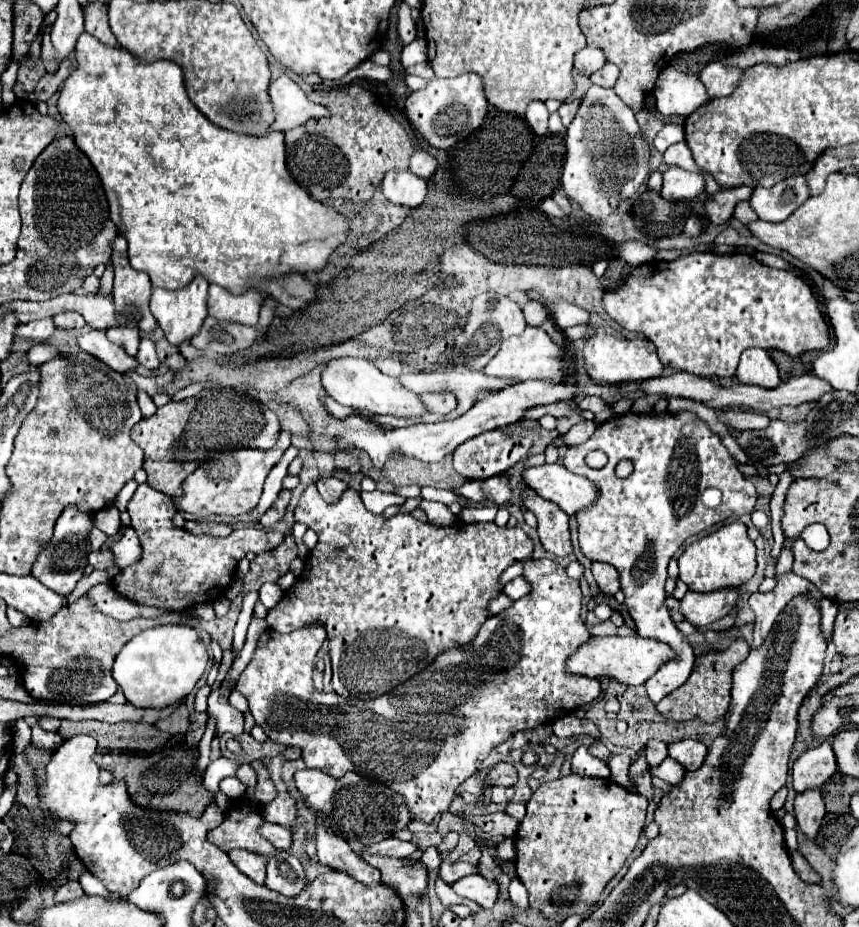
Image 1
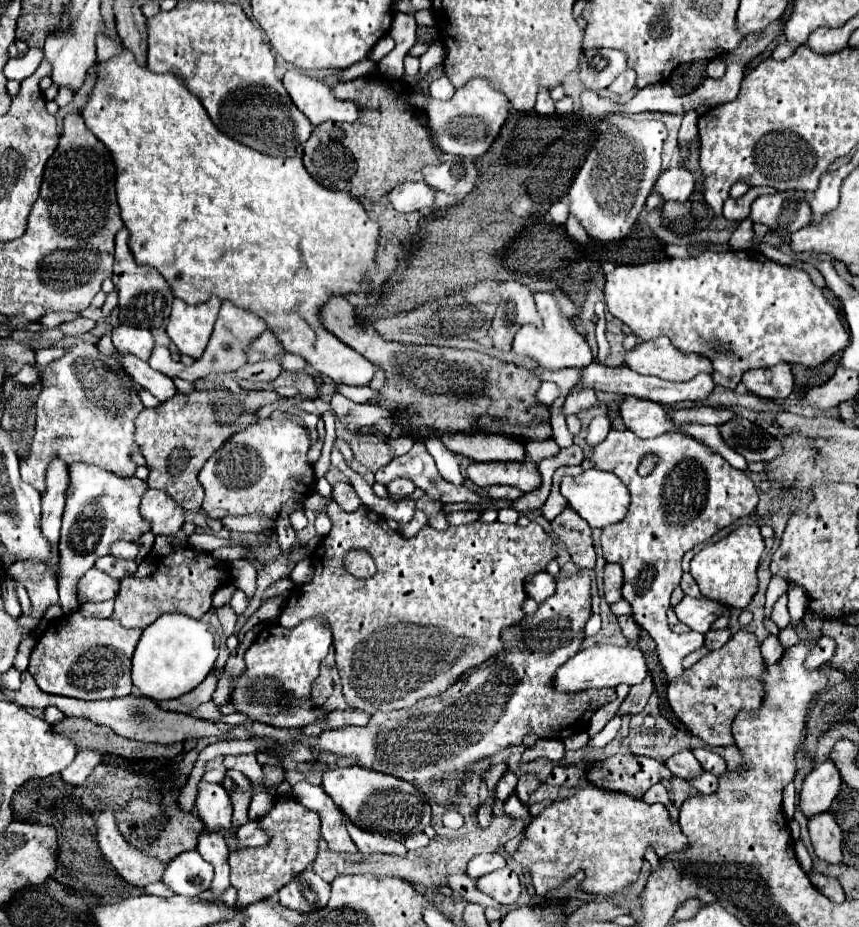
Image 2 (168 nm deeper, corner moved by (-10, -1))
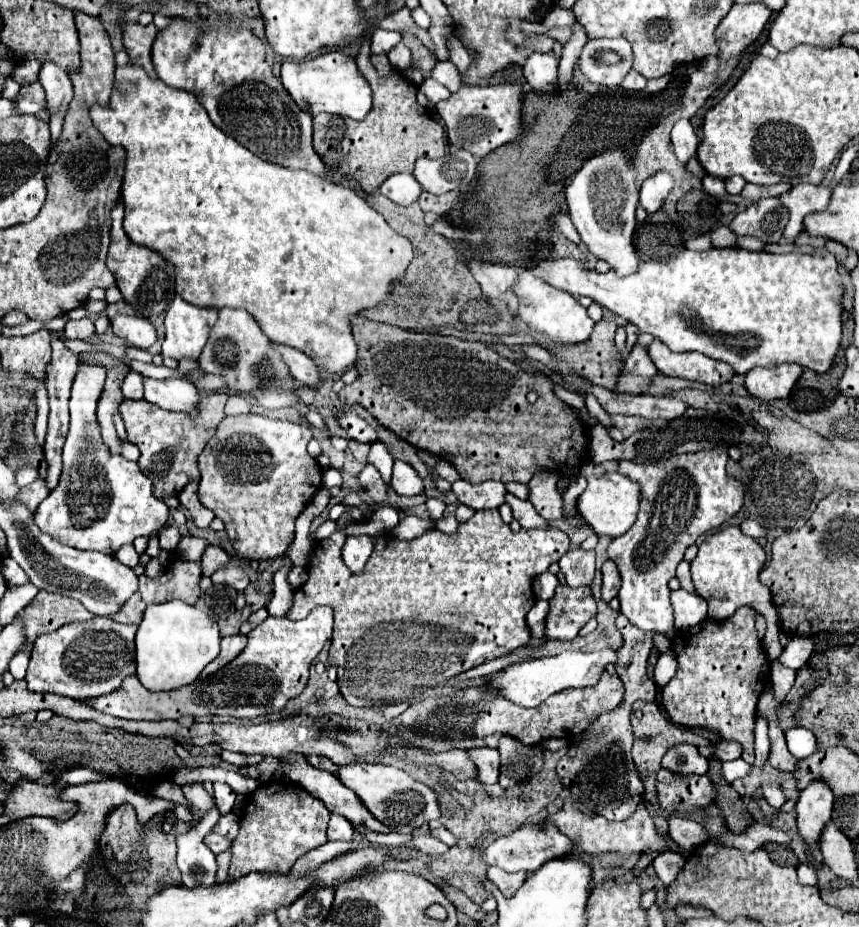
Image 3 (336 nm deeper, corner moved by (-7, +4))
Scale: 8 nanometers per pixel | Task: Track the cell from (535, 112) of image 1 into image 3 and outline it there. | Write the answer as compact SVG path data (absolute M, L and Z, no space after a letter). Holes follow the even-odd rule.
M552 51L534 53L524 63L524 77L536 93L548 93L556 89L556 67L558 67L558 61Z

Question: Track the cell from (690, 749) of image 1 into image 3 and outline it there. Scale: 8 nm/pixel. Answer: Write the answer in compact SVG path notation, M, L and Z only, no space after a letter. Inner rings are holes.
M722 741L722 745L716 745L716 747L698 747L698 751L706 759L734 761L734 759L740 757L742 747L738 747L738 743L734 743L734 741Z

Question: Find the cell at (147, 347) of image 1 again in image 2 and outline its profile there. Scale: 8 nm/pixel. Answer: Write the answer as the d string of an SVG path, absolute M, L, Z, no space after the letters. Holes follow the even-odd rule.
M223 302L221 312L219 312L217 322L215 322L215 328L213 328L213 334L211 334L211 340L209 340L209 346L207 346L205 354L193 366L187 368L181 362L173 362L171 356L169 356L169 350L165 346L155 346L155 350L153 350L151 358L149 358L149 366L161 370L163 374L167 374L171 378L179 376L179 378L183 378L187 382L195 382L199 378L205 378L209 372L233 372L233 370L241 368L243 364L247 364L245 348L257 336L261 336L261 332L265 332L265 330L267 330L267 326L265 326L265 322L257 314L241 310L241 308L233 306L231 302Z

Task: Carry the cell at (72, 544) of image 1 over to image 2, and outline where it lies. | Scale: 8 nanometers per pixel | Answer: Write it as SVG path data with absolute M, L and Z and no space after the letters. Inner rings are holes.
M77 462L69 466L69 494L63 512L63 526L59 538L59 554L61 554L61 582L59 582L59 604L65 614L75 612L79 602L75 598L77 580L93 568L95 560L101 556L109 556L109 548L117 540L135 542L143 532L149 532L149 522L141 516L139 504L141 496L147 492L147 482L135 476L121 478L113 472L97 468L93 464Z

